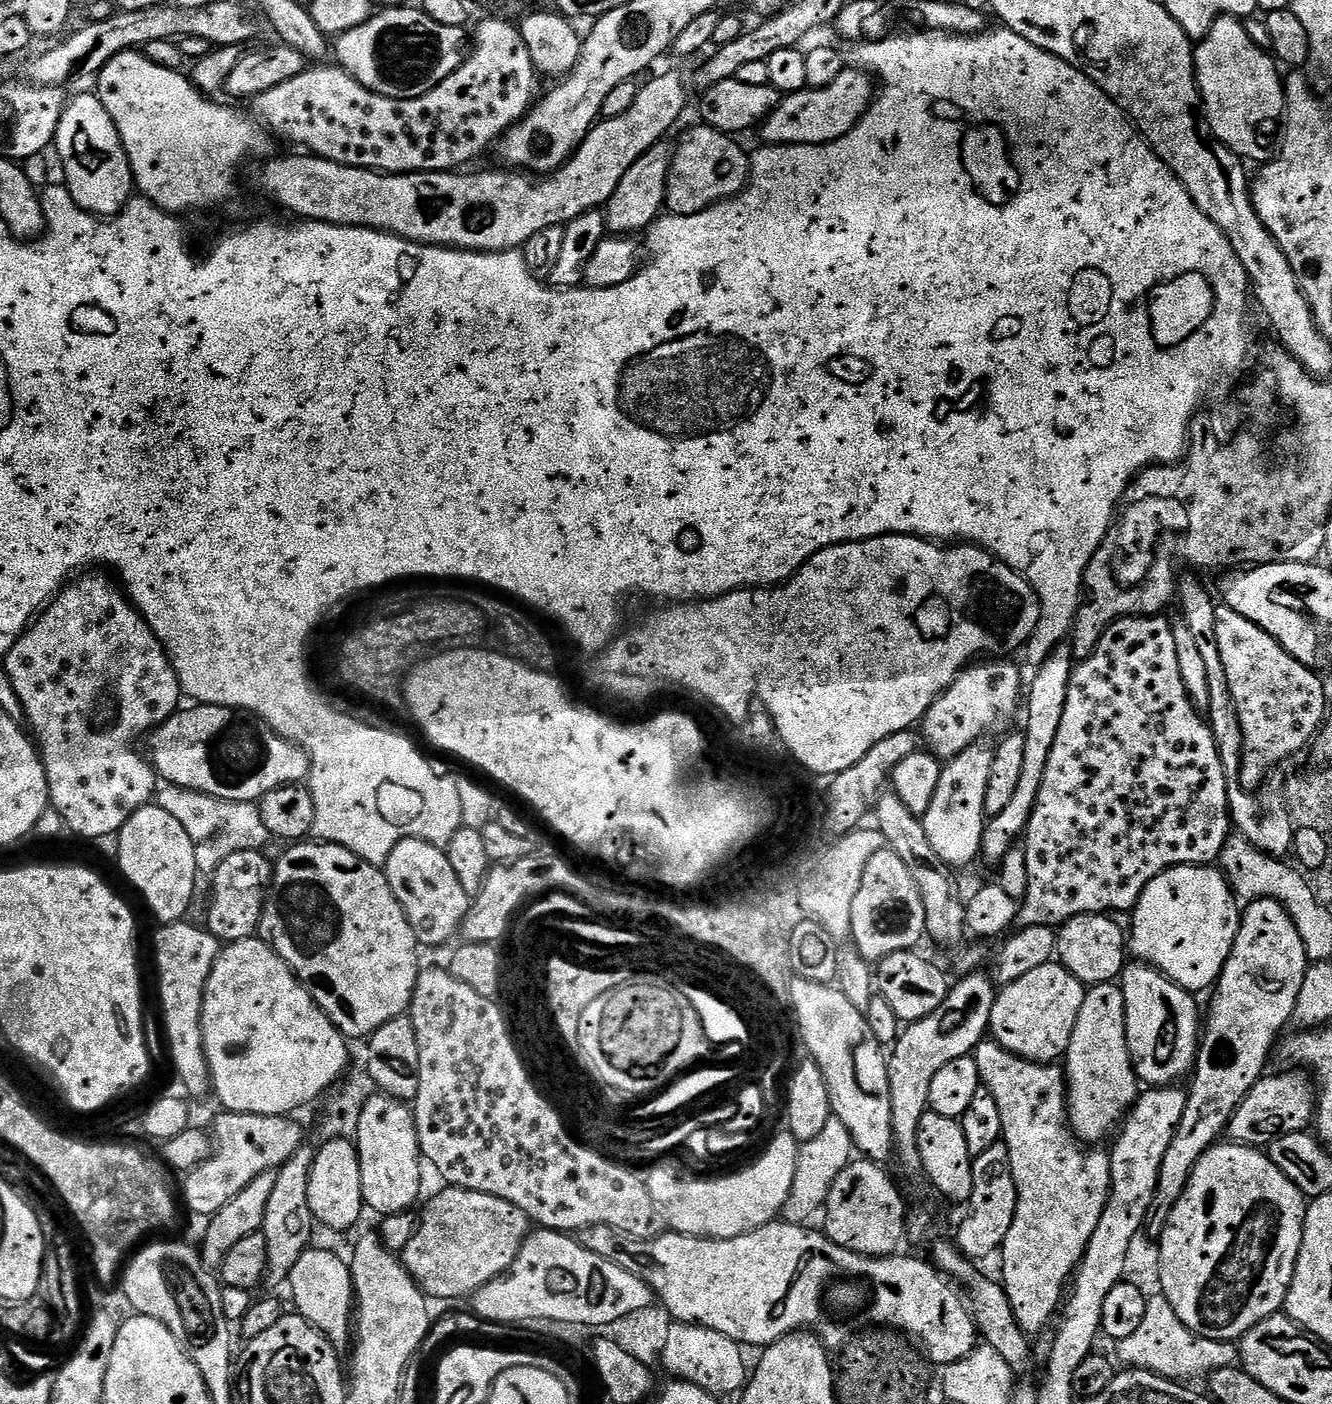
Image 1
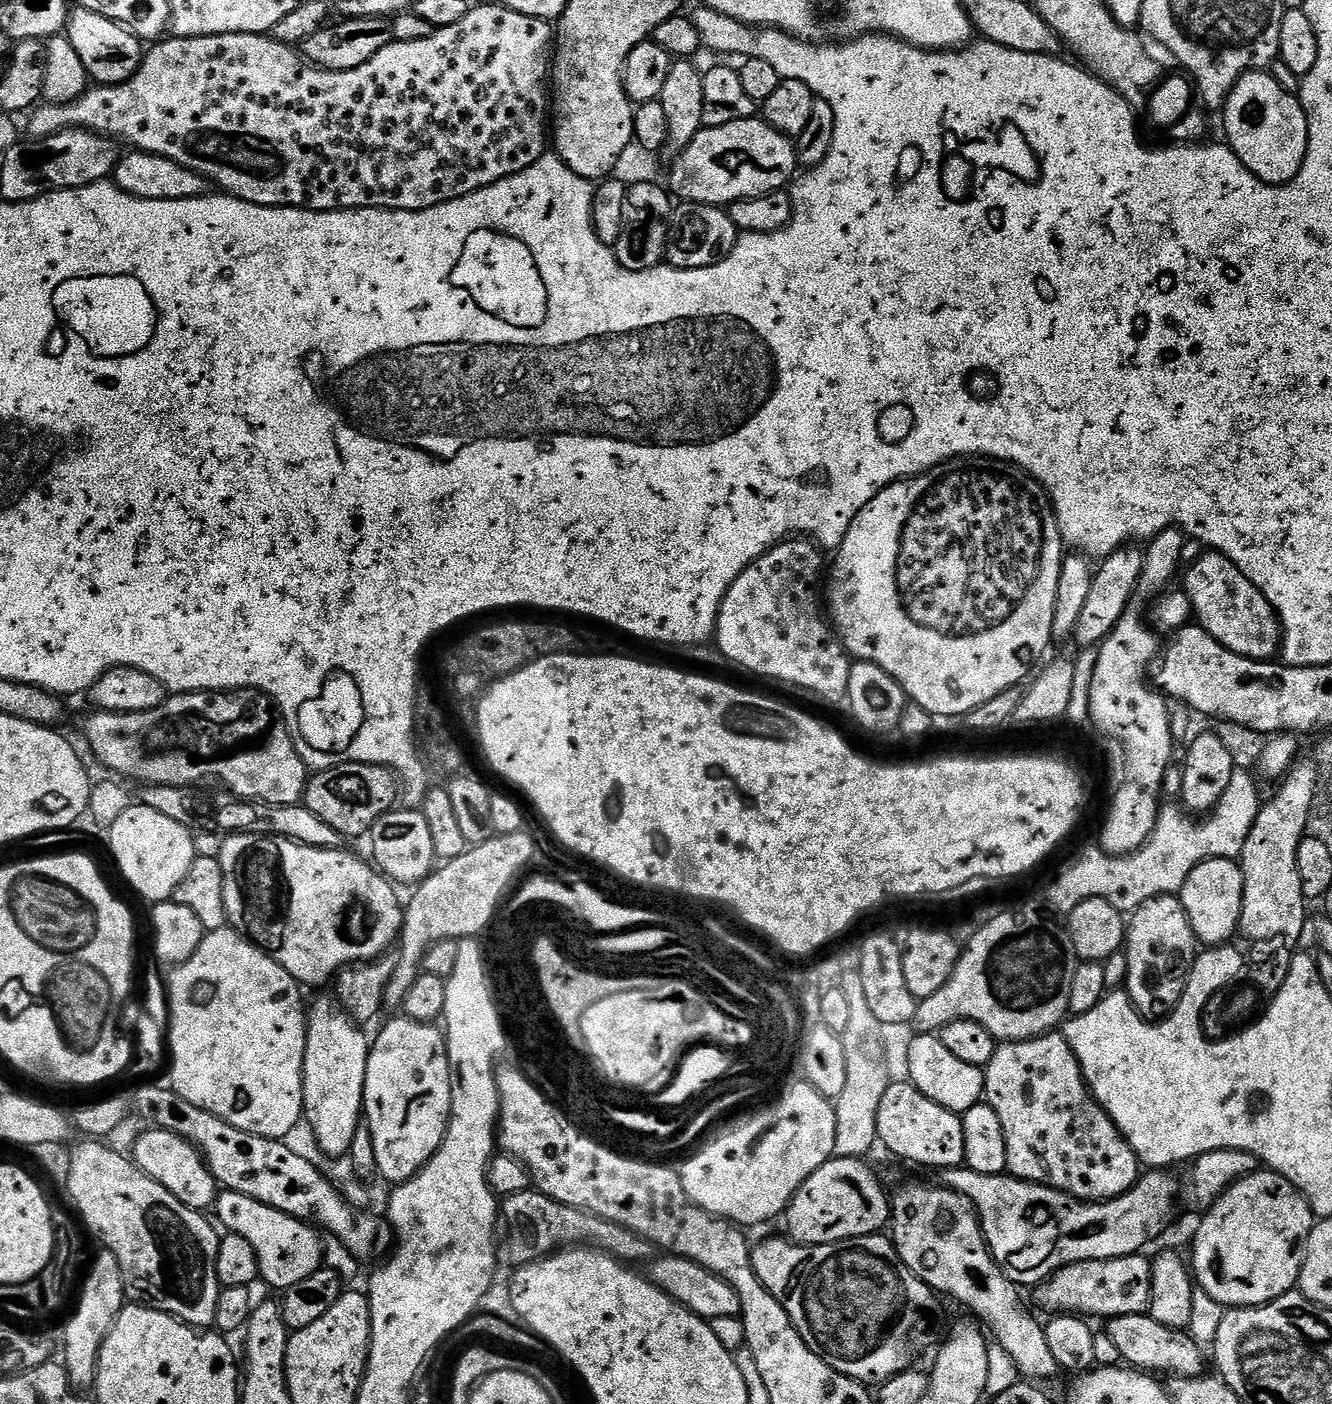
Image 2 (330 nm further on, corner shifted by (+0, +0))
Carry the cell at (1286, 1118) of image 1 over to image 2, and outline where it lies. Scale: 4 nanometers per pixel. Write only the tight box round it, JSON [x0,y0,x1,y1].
[943,1166,1178,1286]

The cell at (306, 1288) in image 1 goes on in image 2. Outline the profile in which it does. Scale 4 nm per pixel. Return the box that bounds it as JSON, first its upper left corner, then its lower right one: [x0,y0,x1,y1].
[215,1190,322,1290]

